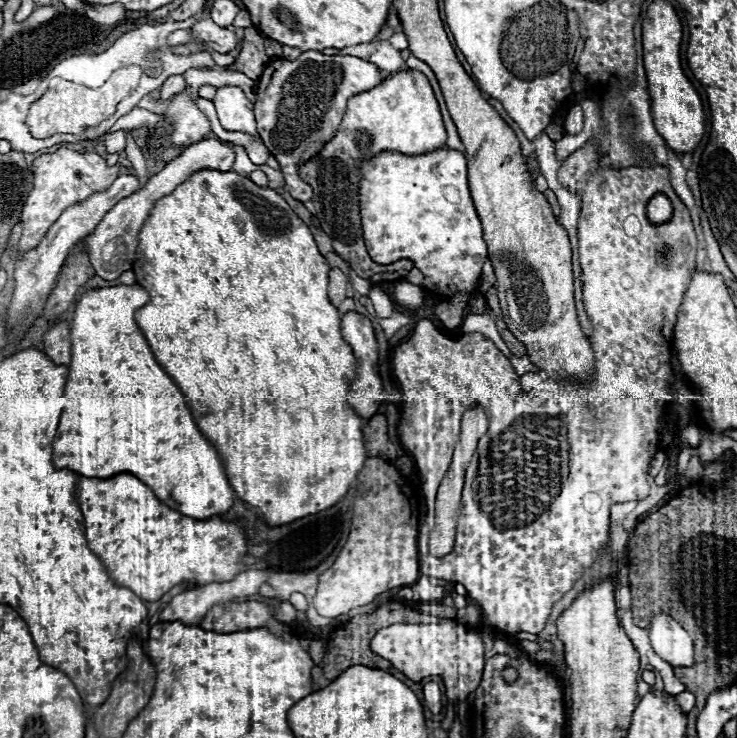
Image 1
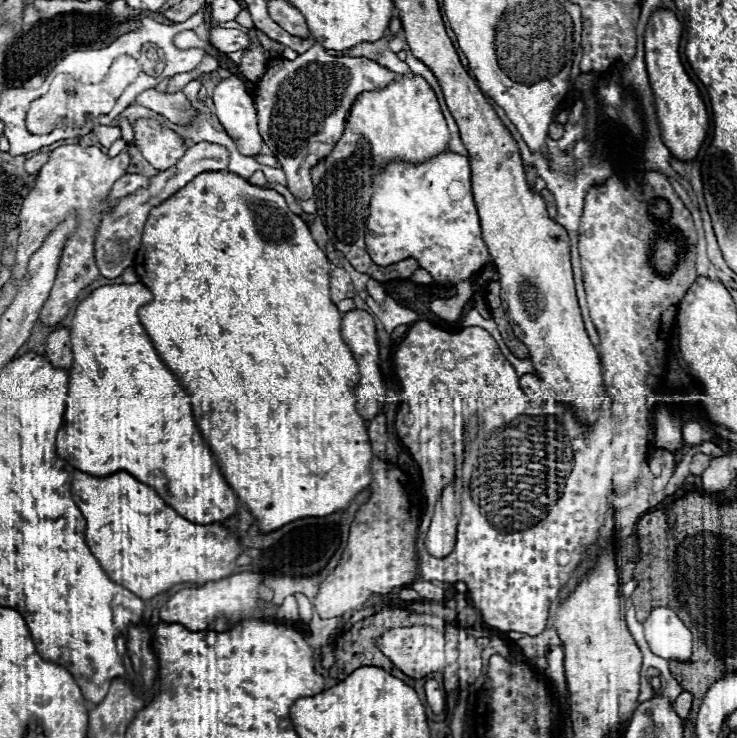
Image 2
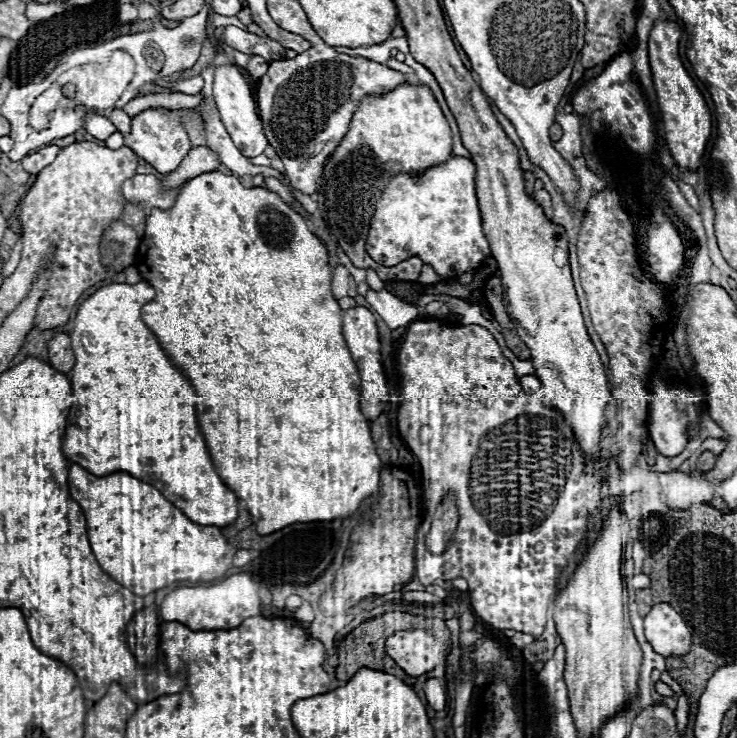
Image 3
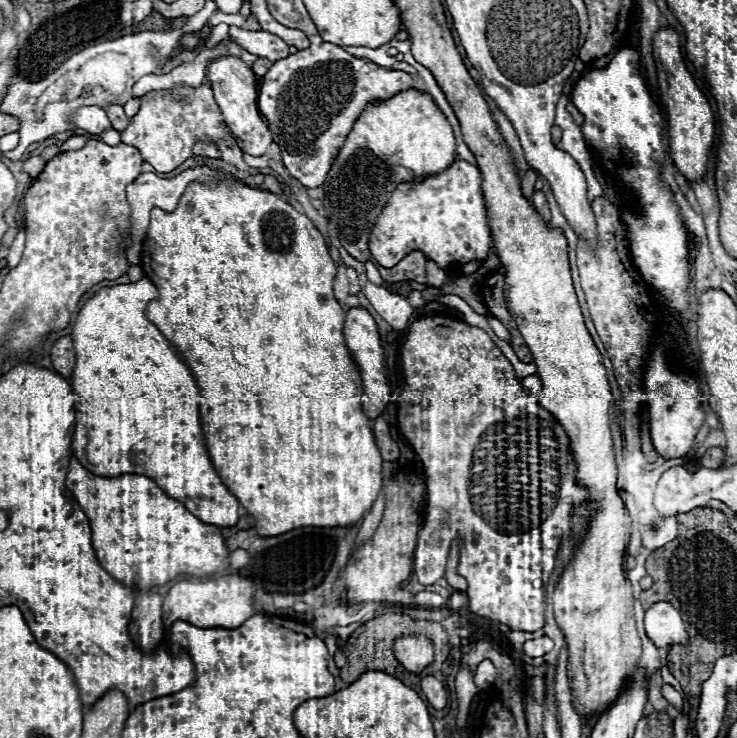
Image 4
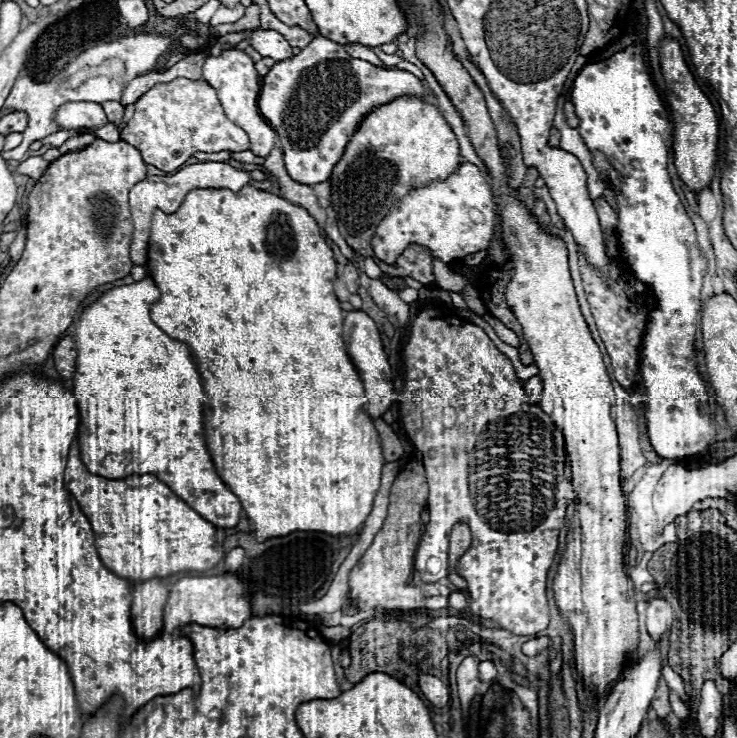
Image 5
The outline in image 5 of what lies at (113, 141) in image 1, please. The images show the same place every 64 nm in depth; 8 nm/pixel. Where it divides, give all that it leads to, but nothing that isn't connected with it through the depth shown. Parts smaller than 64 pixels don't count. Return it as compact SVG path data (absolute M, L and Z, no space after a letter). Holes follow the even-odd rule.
M70 102L64 104L58 112L56 112L56 122L64 128L64 130L72 130L72 128L100 128L104 126L106 114L102 110L100 104L94 102Z

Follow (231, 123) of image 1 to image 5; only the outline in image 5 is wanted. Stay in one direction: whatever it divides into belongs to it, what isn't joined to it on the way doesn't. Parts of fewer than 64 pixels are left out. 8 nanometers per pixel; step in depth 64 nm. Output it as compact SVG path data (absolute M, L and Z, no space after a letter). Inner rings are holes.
M226 50L220 56L208 56L206 58L202 76L204 76L204 80L208 80L216 88L218 100L220 100L228 120L232 120L236 126L240 126L248 134L250 150L256 156L268 156L272 146L274 146L276 132L266 124L266 120L260 114L260 108L258 108L260 74L256 72L254 62L242 50Z

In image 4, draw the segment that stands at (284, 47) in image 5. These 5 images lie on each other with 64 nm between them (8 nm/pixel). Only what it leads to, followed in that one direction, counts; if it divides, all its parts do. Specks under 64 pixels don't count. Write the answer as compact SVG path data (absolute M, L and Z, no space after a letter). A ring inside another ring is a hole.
M230 26L230 40L242 46L242 50L248 50L250 54L256 54L260 58L268 58L272 62L288 56L288 44L284 44L278 36L264 30L250 32L250 30Z

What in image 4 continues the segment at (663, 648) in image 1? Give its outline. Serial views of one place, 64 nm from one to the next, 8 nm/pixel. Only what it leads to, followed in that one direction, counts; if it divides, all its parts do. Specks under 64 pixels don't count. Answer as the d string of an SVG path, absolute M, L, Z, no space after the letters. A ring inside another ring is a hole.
M656 602L646 610L646 634L656 648L670 650L674 644L688 644L684 620L670 602Z

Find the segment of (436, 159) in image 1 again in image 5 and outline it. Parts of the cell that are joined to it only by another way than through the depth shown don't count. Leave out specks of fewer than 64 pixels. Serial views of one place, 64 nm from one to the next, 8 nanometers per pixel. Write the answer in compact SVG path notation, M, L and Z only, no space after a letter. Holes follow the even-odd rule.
M460 164L448 178L414 188L400 198L400 202L396 202L390 214L376 228L376 234L372 236L372 250L378 260L394 264L410 244L420 244L428 248L434 258L448 264L456 258L466 258L486 250L492 242L494 228L496 204L492 200L486 174L474 164Z

